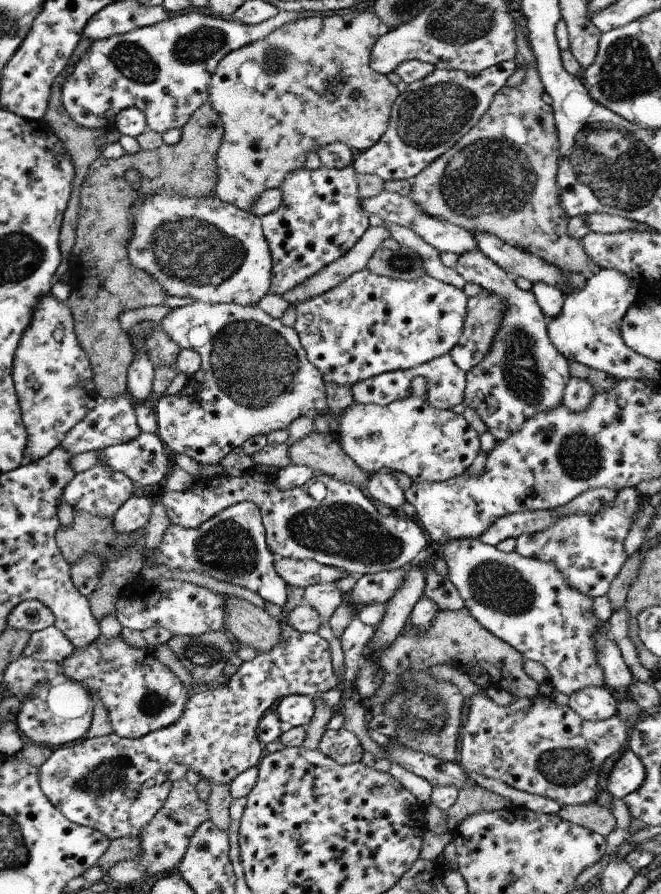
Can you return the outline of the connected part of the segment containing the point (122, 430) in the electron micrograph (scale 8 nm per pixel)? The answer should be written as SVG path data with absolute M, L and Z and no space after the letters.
M128 394L104 400L68 431L60 447L77 455L84 451L98 451L112 445L129 443L141 433L134 407L134 400Z

